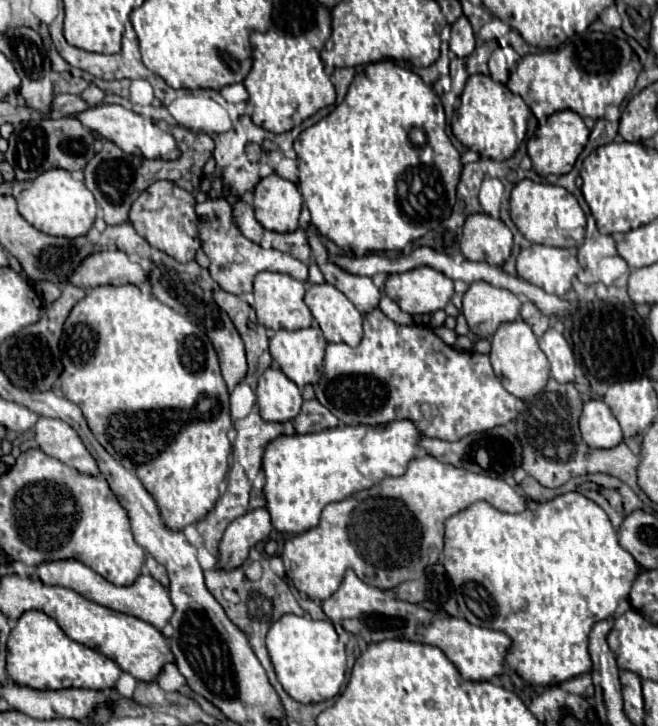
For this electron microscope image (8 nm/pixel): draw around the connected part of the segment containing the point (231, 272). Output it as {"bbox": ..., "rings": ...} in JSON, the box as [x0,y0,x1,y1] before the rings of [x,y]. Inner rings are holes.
{"bbox":[196,198,308,294],"rings":[[[224,198],[218,200],[206,200],[202,204],[196,204],[198,214],[198,234],[202,242],[202,250],[210,258],[210,276],[230,294],[244,294],[252,292],[252,280],[258,272],[270,270],[270,272],[282,272],[290,274],[296,280],[308,282],[308,266],[290,254],[284,254],[280,250],[262,250],[262,246],[250,242],[236,230],[232,222],[232,204],[228,204]]]}

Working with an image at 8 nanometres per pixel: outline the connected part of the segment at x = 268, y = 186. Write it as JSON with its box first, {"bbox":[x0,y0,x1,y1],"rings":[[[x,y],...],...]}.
{"bbox":[254,172,302,232],"rings":[[[276,172],[262,178],[254,188],[256,220],[274,232],[292,232],[298,228],[302,194],[298,186]]]}

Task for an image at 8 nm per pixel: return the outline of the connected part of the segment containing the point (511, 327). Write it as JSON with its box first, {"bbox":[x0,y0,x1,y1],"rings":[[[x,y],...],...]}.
{"bbox":[490,320,550,398],"rings":[[[512,320],[498,326],[498,330],[492,336],[492,352],[490,352],[492,366],[496,374],[502,378],[504,388],[514,394],[516,398],[530,398],[536,396],[540,390],[544,390],[548,378],[550,378],[550,364],[546,354],[538,346],[538,338],[534,336],[532,328],[524,320]]]}

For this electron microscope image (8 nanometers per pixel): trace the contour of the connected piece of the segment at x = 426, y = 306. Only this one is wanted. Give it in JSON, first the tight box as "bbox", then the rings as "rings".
{"bbox":[386,266,454,314],"rings":[[[420,266],[420,270],[390,274],[386,278],[386,296],[390,296],[408,314],[430,314],[446,308],[446,304],[454,296],[454,282],[438,270],[428,270],[428,266]]]}

